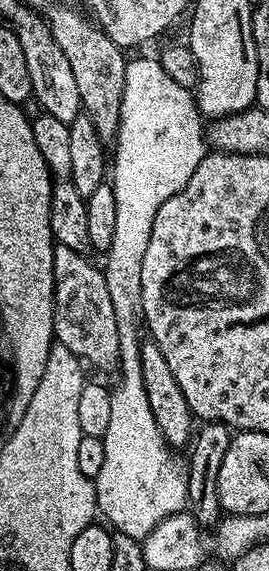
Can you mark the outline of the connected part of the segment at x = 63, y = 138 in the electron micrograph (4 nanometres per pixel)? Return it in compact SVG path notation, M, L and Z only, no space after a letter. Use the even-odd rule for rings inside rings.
M44 113L32 116L31 122L33 124L35 145L39 145L39 153L43 153L43 161L49 167L50 176L55 177L51 189L51 205L49 206L53 238L57 243L67 245L67 249L84 252L89 247L87 205L85 204L85 198L79 193L79 189L75 189L75 185L69 179L71 173L71 133L69 132L69 124Z

